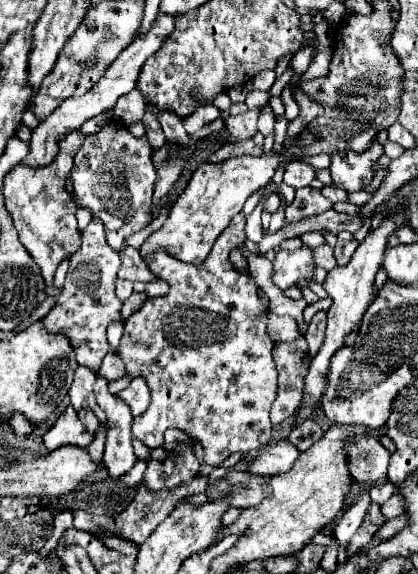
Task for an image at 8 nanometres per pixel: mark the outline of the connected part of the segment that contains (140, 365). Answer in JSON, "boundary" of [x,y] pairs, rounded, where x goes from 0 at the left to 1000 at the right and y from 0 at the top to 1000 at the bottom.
{"boundary":[[[567,373],[524,408],[495,453],[476,463],[443,460],[395,436],[356,443],[347,460],[371,481],[404,495],[404,509],[395,516],[352,519],[342,537],[299,557],[299,578],[285,599],[285,620],[299,631],[304,652],[347,659],[361,679],[352,718],[318,728],[318,760],[352,780],[385,780],[395,774],[395,749],[428,746],[486,777],[500,812],[529,812],[553,787],[610,787],[644,770],[644,711],[663,690],[658,634],[648,620],[653,592],[639,582],[639,537],[620,519],[620,495],[600,477],[553,467],[548,456],[548,441],[589,418],[586,387],[589,378]]]}

